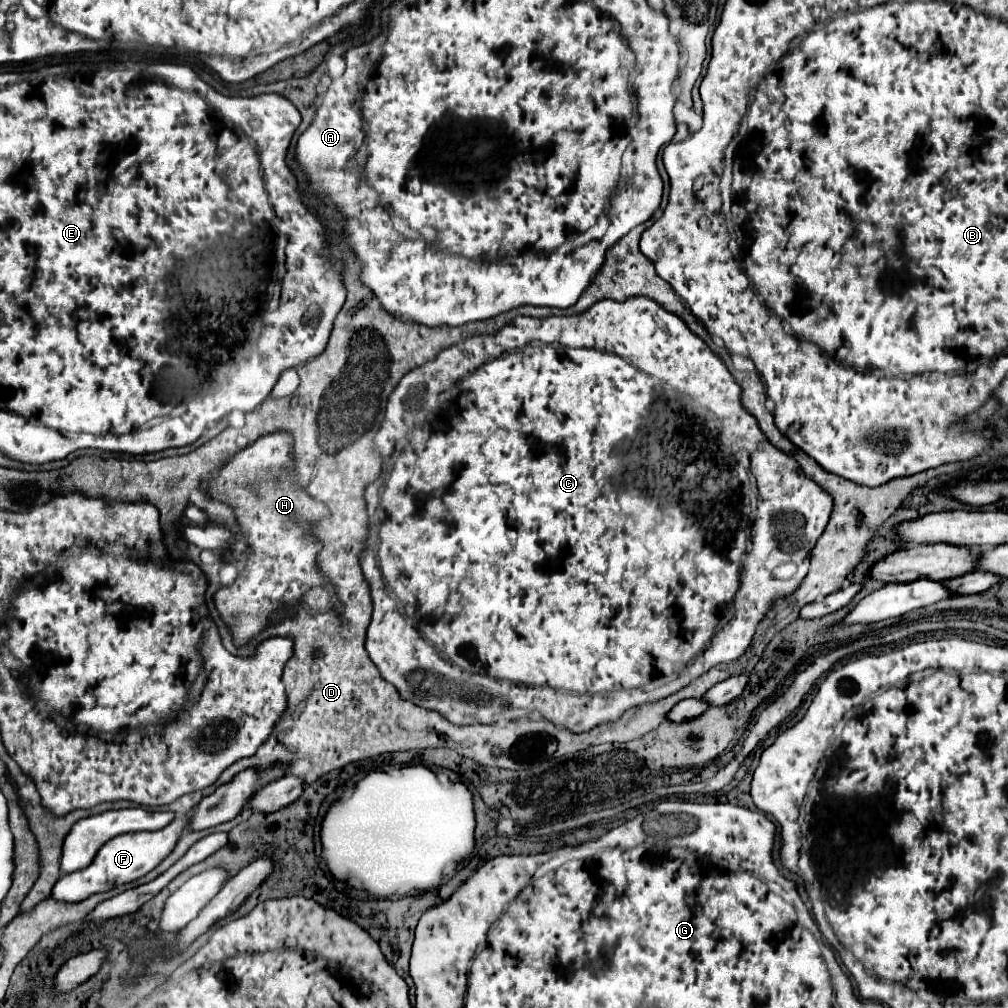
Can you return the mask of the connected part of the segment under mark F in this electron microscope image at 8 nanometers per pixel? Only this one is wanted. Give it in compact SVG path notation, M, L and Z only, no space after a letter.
M191 813L175 817L165 829L159 831L145 831L145 833L127 833L127 835L119 835L111 841L107 841L99 853L95 855L95 859L91 861L89 867L73 871L63 875L57 885L53 887L51 897L57 901L67 901L67 903L77 903L87 899L93 893L101 893L101 891L111 891L117 885L125 885L131 881L137 881L139 877L143 877L145 873L149 873L151 869L155 869L177 845L177 841L181 839L181 835L187 829L187 823L191 819Z

